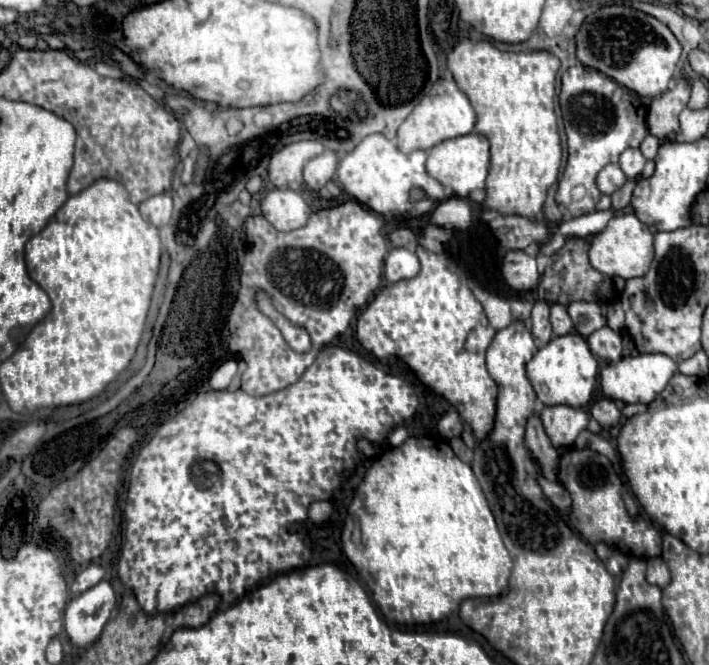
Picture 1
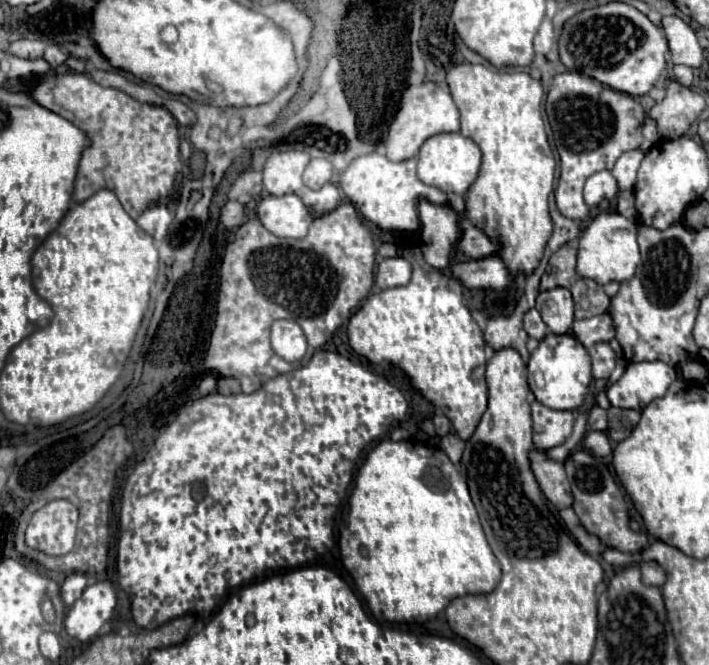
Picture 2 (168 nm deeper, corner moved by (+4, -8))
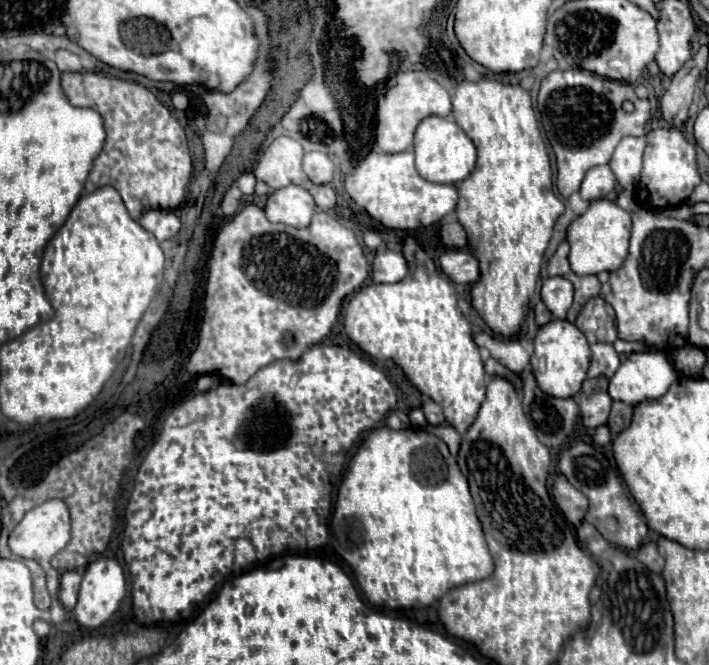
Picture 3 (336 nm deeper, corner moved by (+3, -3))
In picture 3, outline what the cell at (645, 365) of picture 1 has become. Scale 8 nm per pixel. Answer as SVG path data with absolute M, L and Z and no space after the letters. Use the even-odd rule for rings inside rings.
M658 350L634 352L626 358L626 362L620 364L616 374L610 378L610 396L612 400L620 400L636 406L642 400L654 400L664 396L672 382L676 382L676 370L668 362L664 352L658 352Z

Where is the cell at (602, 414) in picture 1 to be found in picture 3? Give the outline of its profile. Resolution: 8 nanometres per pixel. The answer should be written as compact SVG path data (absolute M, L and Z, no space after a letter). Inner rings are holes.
M586 378L580 392L578 404L582 410L582 424L586 428L598 428L608 422L610 414L610 394L608 394L608 380L606 378Z

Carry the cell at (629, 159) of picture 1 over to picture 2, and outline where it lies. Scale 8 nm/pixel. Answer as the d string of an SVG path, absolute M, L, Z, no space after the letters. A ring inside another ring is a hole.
M635 149L635 151L623 153L617 159L617 163L613 167L613 177L617 179L619 189L633 189L635 177L637 177L637 169L639 169L643 157L645 157L645 153L641 149Z

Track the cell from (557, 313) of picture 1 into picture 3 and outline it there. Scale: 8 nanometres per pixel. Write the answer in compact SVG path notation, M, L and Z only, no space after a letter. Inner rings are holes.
M564 276L546 278L542 284L542 300L550 308L554 318L560 320L566 318L566 312L572 306L572 296L574 296L574 288L570 280L566 280Z

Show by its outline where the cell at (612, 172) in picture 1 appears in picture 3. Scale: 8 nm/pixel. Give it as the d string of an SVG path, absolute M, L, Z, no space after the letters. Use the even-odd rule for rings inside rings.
M594 166L586 172L582 186L580 186L580 196L588 202L598 200L598 198L606 198L610 196L610 192L616 186L616 178L614 172L610 170L610 166Z

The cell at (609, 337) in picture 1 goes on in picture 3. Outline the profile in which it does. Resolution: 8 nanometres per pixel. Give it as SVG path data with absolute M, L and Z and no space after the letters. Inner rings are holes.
M592 344L592 362L588 368L588 376L596 378L596 376L614 376L614 372L620 366L620 358L618 352L614 350L612 344Z

